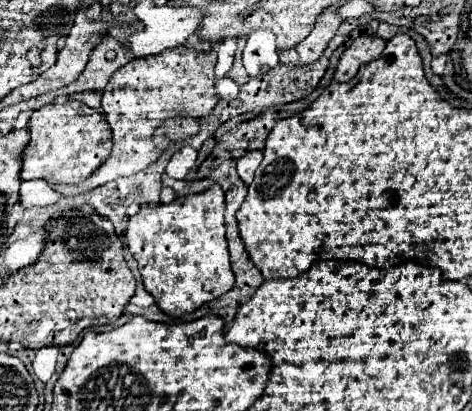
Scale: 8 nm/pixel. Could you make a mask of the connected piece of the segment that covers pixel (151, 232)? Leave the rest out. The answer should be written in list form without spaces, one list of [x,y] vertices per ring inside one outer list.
[[[218,182],[200,194],[174,198],[170,204],[142,206],[134,216],[128,218],[124,240],[128,244],[130,254],[138,262],[144,288],[154,296],[156,304],[166,314],[178,318],[182,314],[194,312],[204,302],[226,294],[234,286],[234,272],[230,270],[230,256],[224,230],[224,190],[218,186]]]

